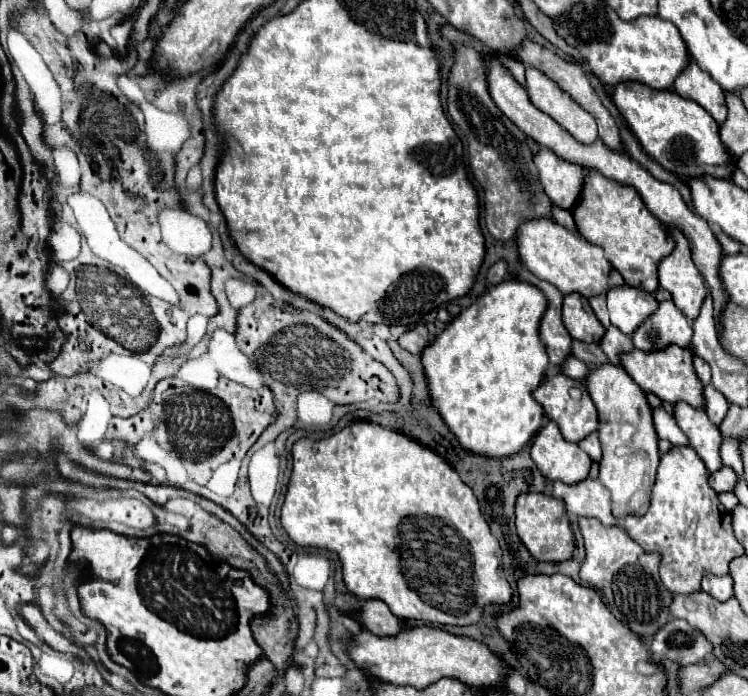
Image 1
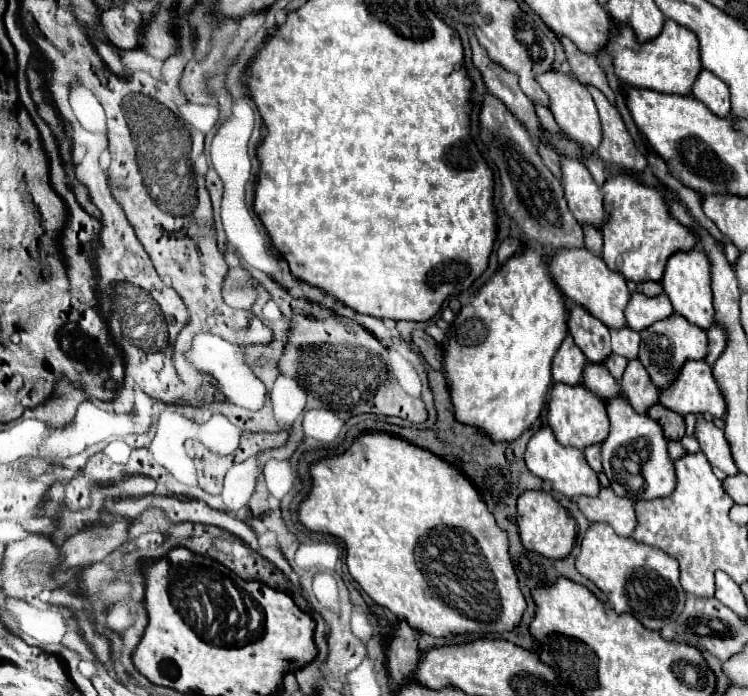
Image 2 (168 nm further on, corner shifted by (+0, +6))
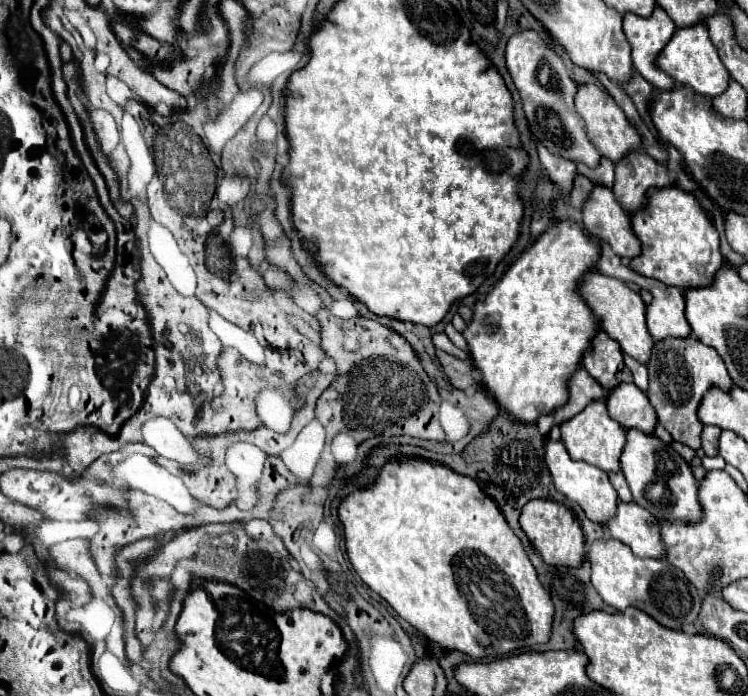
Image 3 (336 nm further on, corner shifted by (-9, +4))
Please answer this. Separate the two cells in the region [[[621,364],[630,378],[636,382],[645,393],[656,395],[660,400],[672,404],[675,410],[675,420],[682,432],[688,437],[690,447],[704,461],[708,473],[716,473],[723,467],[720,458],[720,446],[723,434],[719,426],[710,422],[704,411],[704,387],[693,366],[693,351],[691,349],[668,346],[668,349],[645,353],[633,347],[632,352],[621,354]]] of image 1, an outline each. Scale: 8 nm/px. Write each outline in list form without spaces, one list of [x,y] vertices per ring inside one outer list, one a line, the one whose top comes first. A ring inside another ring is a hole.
[[[668,346],[668,349],[645,353],[633,347],[632,352],[621,354],[621,364],[630,378],[636,382],[645,393],[656,395],[668,404],[683,402],[692,408],[705,410],[704,387],[693,366],[693,351],[691,349]]]
[[[683,402],[673,406],[675,420],[688,437],[690,447],[702,458],[708,473],[716,473],[723,467],[720,446],[724,437],[720,427],[710,422],[703,410],[692,408]]]

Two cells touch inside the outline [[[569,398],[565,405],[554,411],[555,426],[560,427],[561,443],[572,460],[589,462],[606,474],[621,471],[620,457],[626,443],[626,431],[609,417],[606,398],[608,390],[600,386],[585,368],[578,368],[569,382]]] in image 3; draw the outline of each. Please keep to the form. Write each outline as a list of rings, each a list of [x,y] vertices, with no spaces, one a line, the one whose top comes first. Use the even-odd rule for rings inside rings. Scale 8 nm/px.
[[[582,367],[573,373],[568,382],[568,388],[568,402],[554,411],[555,426],[560,427],[561,423],[579,414],[591,402],[606,400],[608,397],[608,390],[600,386]]]
[[[606,400],[591,402],[579,414],[561,423],[560,430],[561,443],[572,460],[589,462],[608,475],[621,471],[620,457],[626,443],[626,431],[609,417]]]

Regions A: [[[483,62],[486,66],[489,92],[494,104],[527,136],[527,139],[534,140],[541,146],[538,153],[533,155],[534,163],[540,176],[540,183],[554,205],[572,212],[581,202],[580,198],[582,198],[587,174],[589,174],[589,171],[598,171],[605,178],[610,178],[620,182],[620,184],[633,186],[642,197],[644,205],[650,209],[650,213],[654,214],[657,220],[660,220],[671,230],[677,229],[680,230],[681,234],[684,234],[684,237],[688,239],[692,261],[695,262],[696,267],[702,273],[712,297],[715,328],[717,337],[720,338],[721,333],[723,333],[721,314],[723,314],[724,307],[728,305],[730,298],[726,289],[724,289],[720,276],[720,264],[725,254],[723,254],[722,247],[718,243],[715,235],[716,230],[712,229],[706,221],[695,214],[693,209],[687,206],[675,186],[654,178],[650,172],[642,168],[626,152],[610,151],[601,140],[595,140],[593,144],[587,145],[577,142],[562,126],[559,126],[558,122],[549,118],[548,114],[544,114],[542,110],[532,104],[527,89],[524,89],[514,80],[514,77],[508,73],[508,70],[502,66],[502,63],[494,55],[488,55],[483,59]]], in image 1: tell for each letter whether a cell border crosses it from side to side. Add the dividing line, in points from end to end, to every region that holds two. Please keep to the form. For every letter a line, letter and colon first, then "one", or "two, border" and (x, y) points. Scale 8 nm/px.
A: two, border (541, 148), (549, 149), (567, 161), (576, 163), (589, 170)

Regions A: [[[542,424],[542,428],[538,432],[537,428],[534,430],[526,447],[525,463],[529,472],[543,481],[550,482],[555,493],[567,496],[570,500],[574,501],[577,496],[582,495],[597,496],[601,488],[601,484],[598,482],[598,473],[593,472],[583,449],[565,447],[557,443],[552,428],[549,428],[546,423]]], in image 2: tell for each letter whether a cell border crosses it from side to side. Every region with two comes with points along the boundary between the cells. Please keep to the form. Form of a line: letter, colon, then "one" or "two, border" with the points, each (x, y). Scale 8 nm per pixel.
A: one

